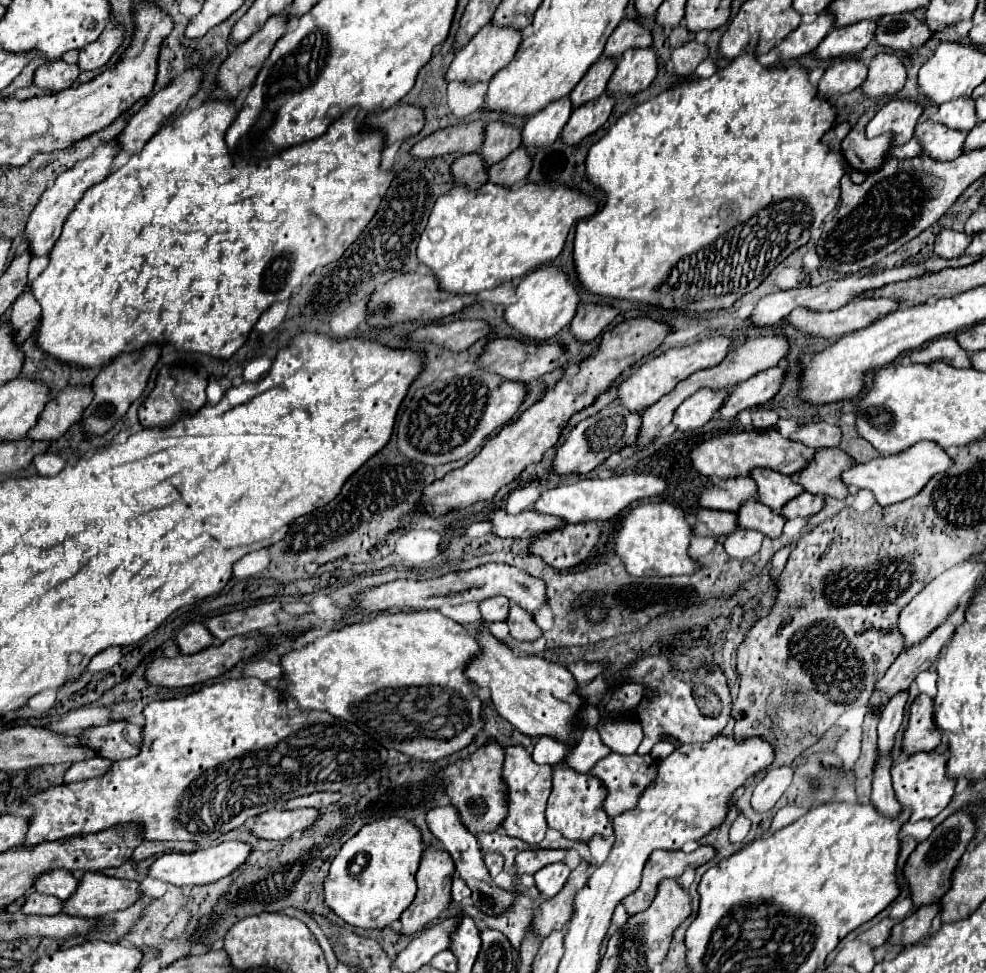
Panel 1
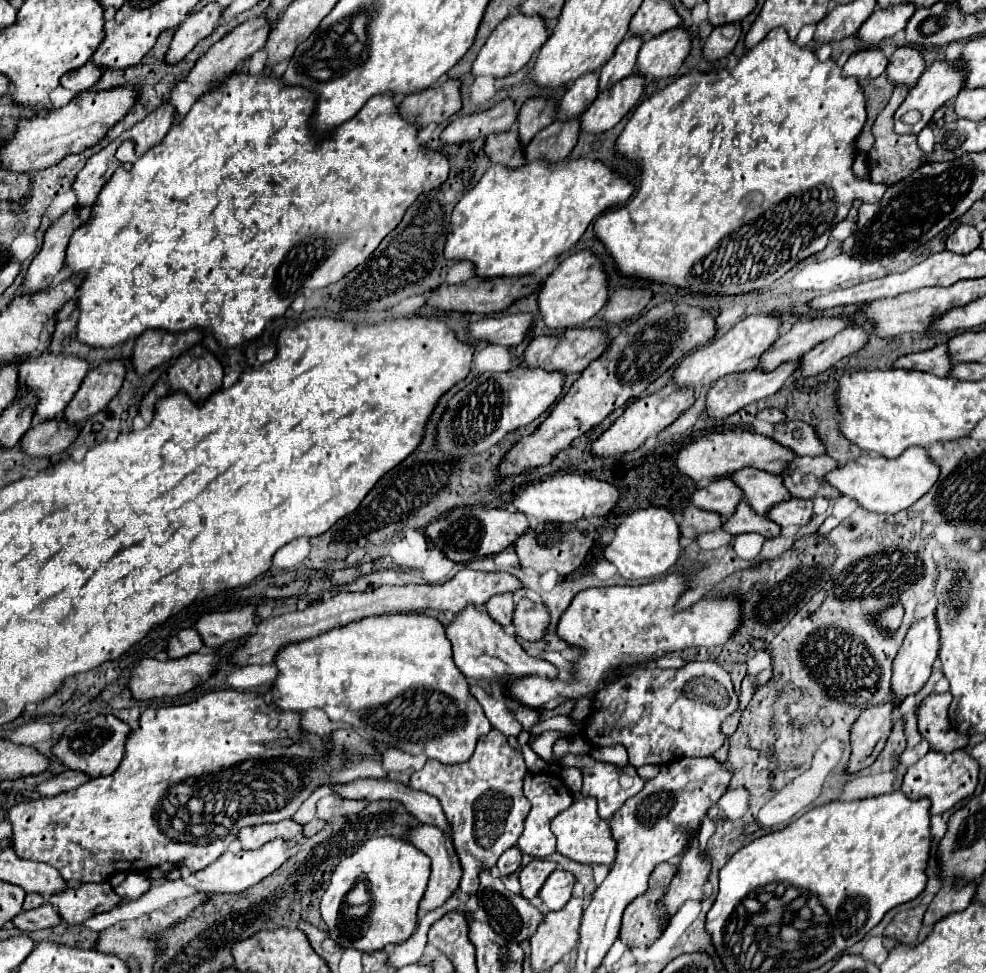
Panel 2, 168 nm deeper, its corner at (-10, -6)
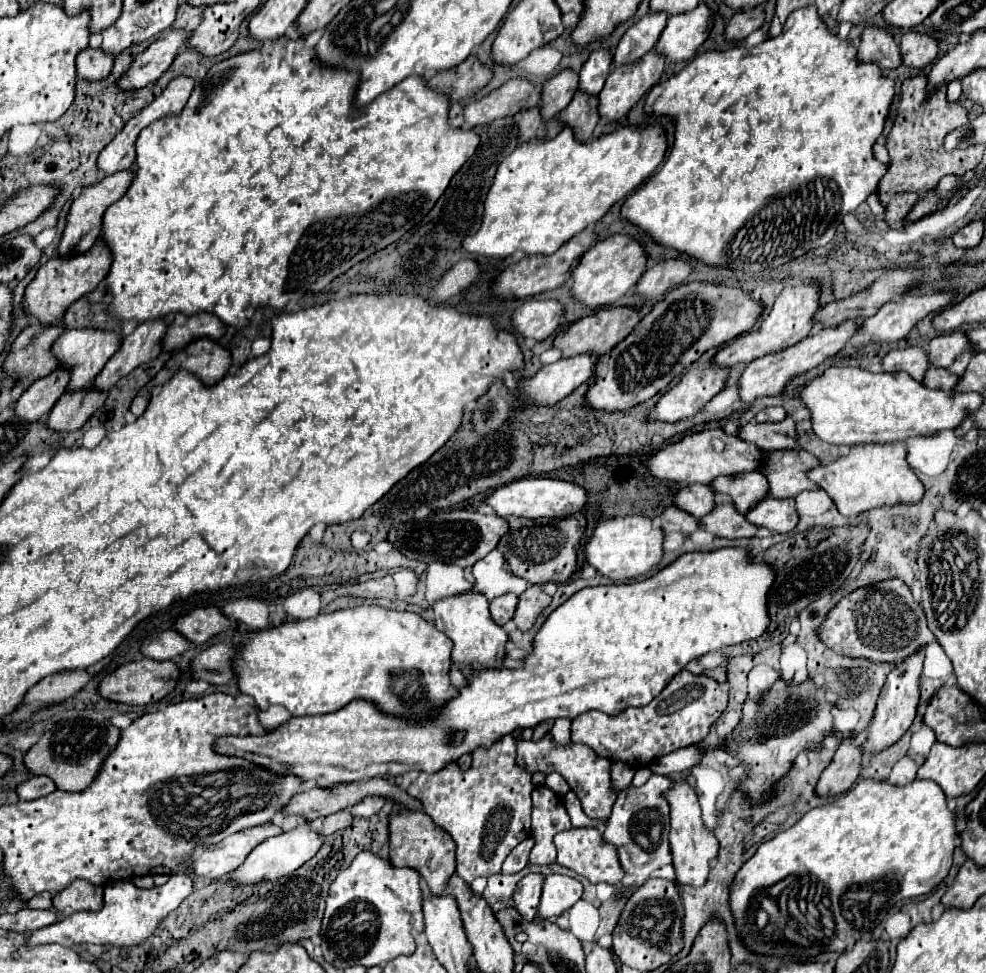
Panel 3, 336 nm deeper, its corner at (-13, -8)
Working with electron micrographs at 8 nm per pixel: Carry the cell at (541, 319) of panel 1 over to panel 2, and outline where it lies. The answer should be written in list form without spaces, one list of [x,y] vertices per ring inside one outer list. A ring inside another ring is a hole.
[[[589,250],[567,256],[559,268],[543,282],[539,290],[539,310],[549,328],[565,330],[583,326],[591,316],[595,316],[607,302],[609,276],[601,258]]]

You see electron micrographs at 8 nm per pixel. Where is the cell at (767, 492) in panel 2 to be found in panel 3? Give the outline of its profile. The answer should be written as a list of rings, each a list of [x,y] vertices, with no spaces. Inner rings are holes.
[[[762,472],[716,478],[712,488],[714,492],[730,494],[740,514],[748,514],[750,508],[754,508],[762,498],[768,496],[768,480]]]

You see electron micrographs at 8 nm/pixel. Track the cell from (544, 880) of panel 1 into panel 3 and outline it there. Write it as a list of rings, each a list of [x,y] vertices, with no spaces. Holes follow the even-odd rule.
[[[550,874],[544,880],[538,914],[546,920],[552,916],[560,916],[564,910],[572,908],[580,900],[580,896],[582,896],[582,884],[576,878]]]

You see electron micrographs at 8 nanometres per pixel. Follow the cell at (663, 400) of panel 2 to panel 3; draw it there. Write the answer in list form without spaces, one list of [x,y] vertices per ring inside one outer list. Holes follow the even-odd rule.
[[[708,366],[704,370],[688,370],[682,380],[670,388],[650,410],[650,422],[680,422],[698,414],[726,382],[728,370]]]

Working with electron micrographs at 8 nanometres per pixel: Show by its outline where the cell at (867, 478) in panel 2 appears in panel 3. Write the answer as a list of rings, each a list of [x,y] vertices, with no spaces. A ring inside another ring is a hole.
[[[902,442],[894,446],[876,446],[876,444],[852,446],[850,452],[840,456],[836,462],[810,470],[808,478],[828,492],[840,514],[846,518],[858,516],[860,512],[868,512],[874,508],[916,504],[918,500],[924,498],[924,484],[910,468],[906,456],[908,456],[906,444]]]

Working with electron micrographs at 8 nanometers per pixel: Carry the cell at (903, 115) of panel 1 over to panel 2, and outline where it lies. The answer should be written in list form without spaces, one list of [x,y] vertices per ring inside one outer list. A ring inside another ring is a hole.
[[[941,60],[921,74],[917,84],[909,90],[907,98],[895,112],[895,132],[919,134],[933,118],[933,112],[951,96],[959,94],[963,88],[963,72],[959,72],[959,68],[953,64],[955,60]],[[909,110],[917,110],[921,114],[921,120],[915,124],[905,124],[903,114]]]

